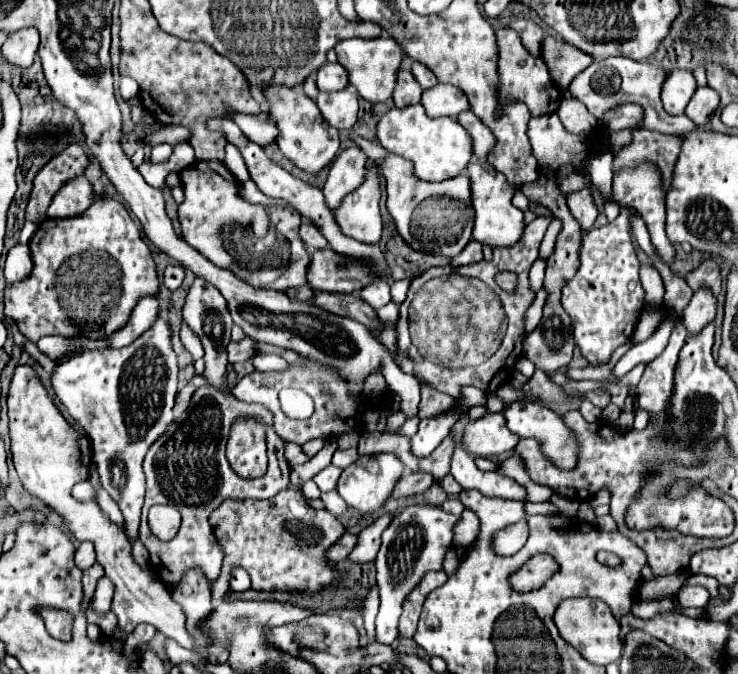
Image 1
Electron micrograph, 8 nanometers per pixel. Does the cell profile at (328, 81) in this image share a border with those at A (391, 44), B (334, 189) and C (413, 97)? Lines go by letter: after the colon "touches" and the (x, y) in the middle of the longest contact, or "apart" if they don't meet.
A: touches (346, 70)
B: apart
C: apart

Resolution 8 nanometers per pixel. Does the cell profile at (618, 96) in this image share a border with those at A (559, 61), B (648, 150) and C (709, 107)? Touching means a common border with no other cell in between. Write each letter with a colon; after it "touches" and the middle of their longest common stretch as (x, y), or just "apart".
A: touches (580, 72)
B: touches (644, 129)
C: touches (691, 120)

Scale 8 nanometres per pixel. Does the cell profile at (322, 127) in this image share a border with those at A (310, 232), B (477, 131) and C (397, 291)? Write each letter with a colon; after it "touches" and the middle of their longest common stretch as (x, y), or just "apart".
A: apart
B: apart
C: apart

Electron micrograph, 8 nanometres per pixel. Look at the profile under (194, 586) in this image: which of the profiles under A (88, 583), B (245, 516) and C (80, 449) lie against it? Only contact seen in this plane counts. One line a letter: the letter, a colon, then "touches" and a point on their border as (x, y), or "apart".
A: apart
B: touches (210, 594)
C: touches (183, 612)

